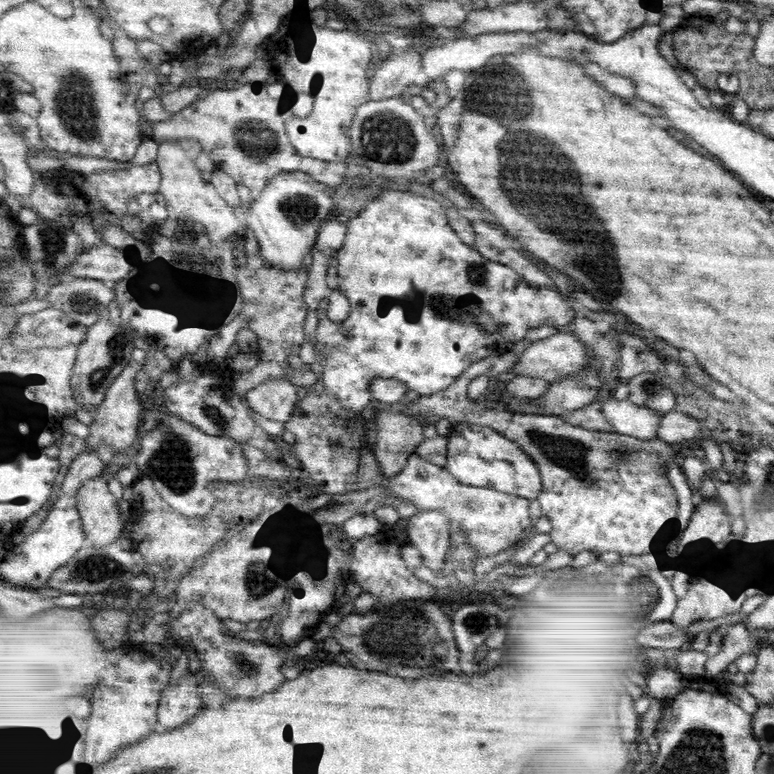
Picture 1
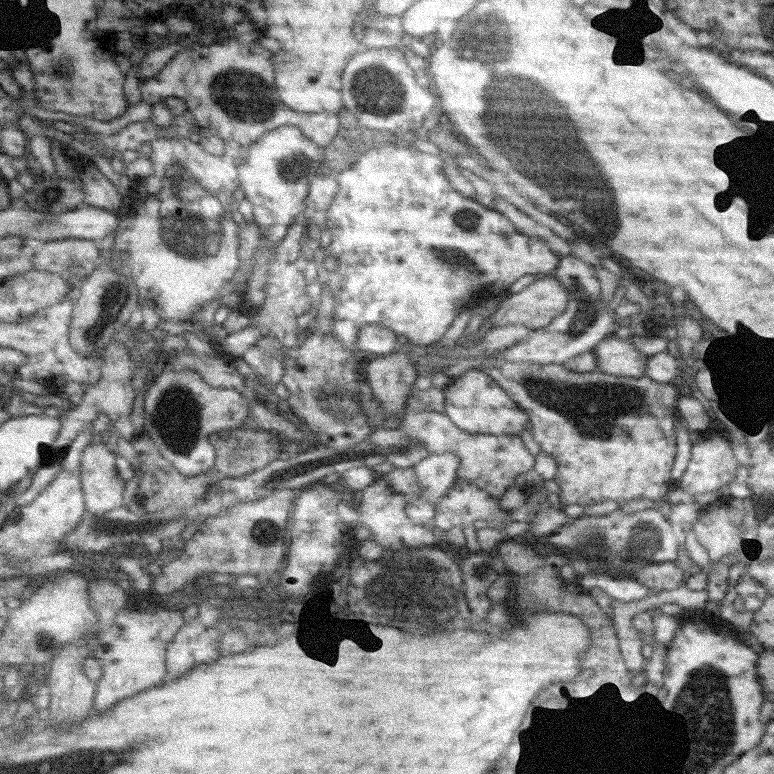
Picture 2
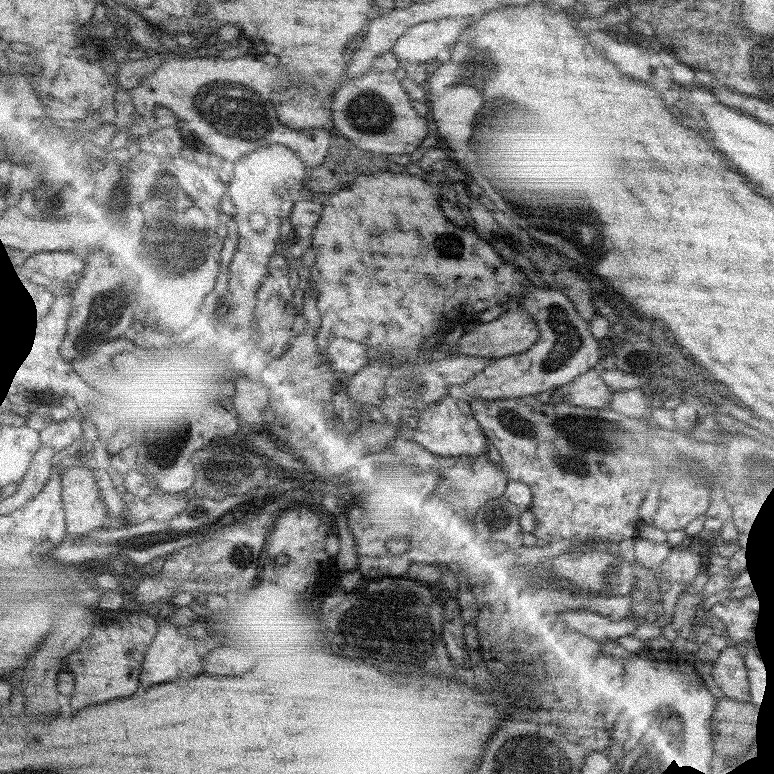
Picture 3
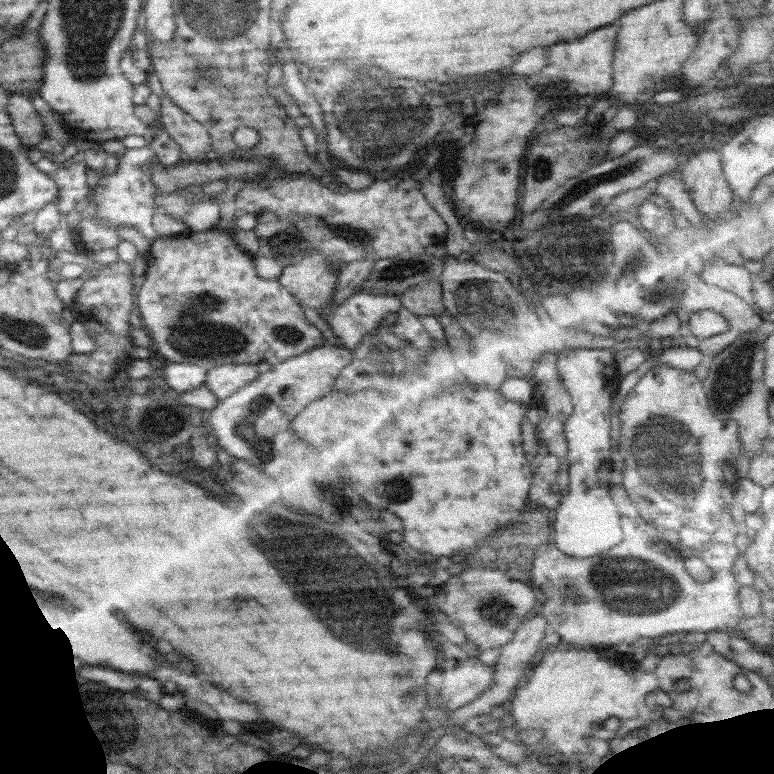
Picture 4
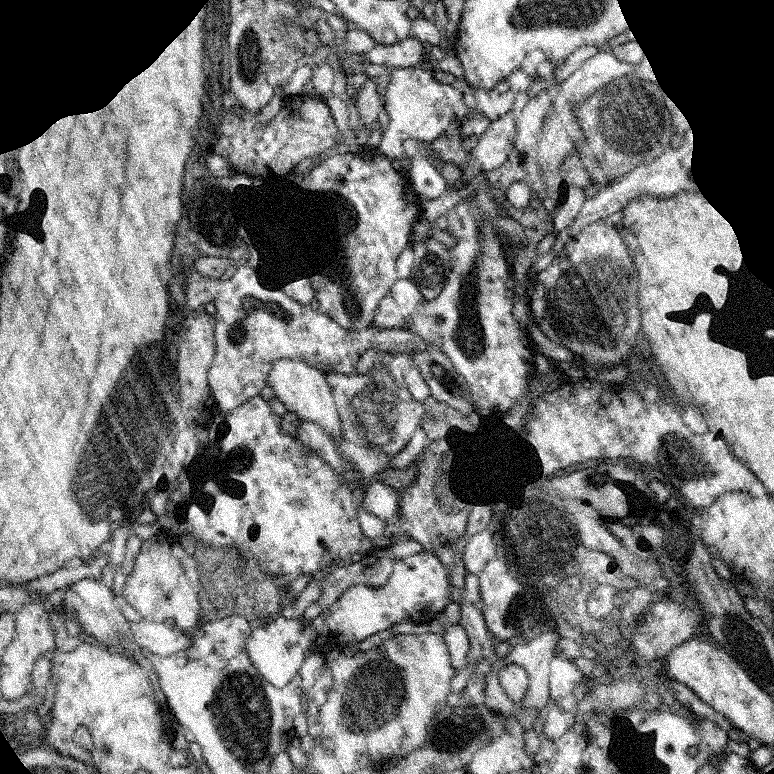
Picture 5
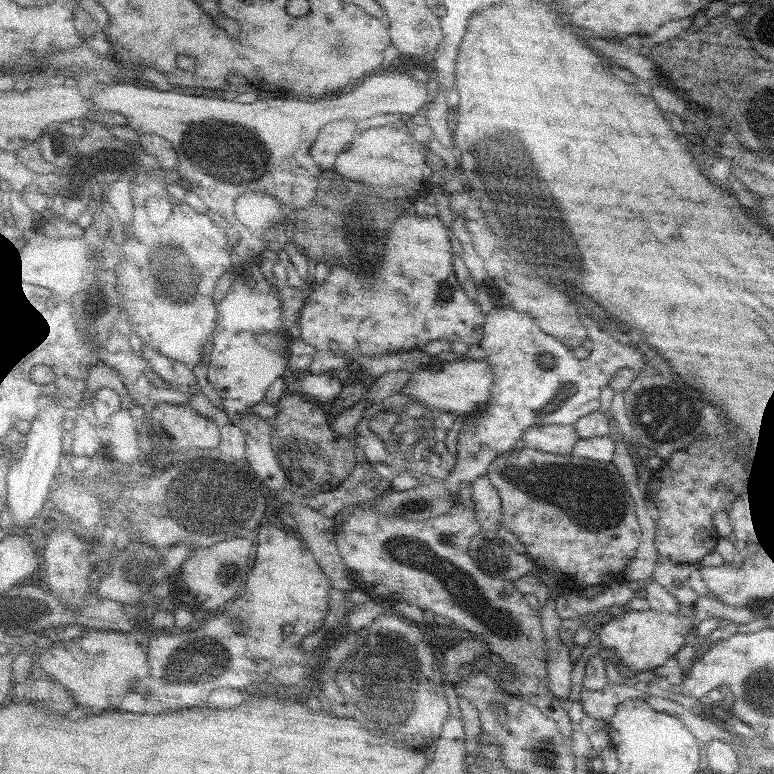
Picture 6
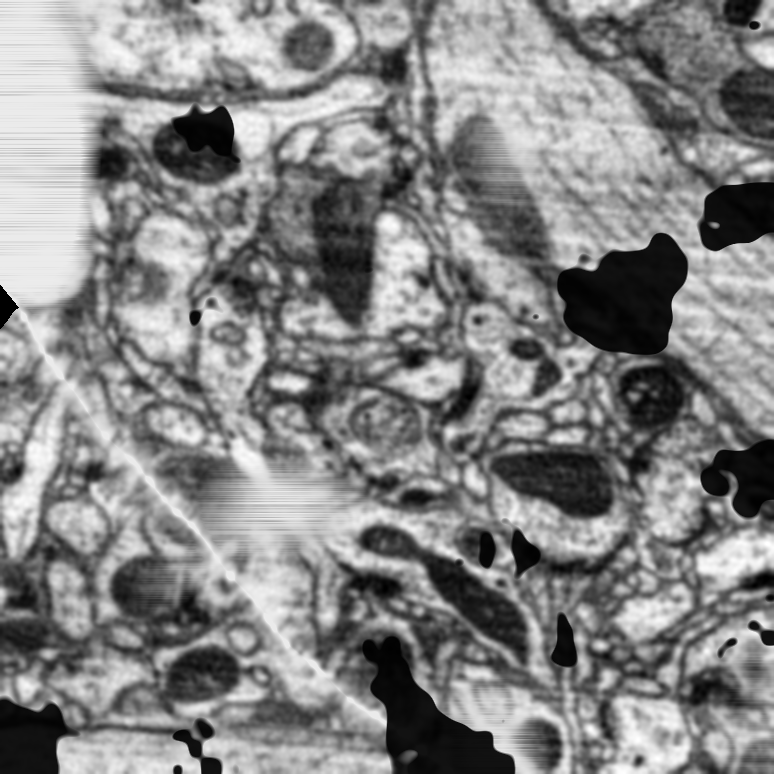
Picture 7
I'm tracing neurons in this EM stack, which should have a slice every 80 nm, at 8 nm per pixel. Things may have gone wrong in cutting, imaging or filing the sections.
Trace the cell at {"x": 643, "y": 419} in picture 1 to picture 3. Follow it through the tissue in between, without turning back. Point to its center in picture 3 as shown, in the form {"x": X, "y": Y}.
{"x": 588, "y": 391}

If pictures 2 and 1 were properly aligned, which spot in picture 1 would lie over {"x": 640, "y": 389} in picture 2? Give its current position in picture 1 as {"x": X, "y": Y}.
{"x": 642, "y": 446}

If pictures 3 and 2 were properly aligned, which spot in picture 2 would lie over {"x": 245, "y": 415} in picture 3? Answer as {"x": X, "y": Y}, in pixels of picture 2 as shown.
{"x": 260, "y": 392}

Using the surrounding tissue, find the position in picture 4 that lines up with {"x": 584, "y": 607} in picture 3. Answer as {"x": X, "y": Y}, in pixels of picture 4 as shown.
{"x": 185, "y": 168}

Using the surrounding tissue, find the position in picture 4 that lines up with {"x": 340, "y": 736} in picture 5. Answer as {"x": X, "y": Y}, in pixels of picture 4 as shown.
{"x": 691, "y": 502}

